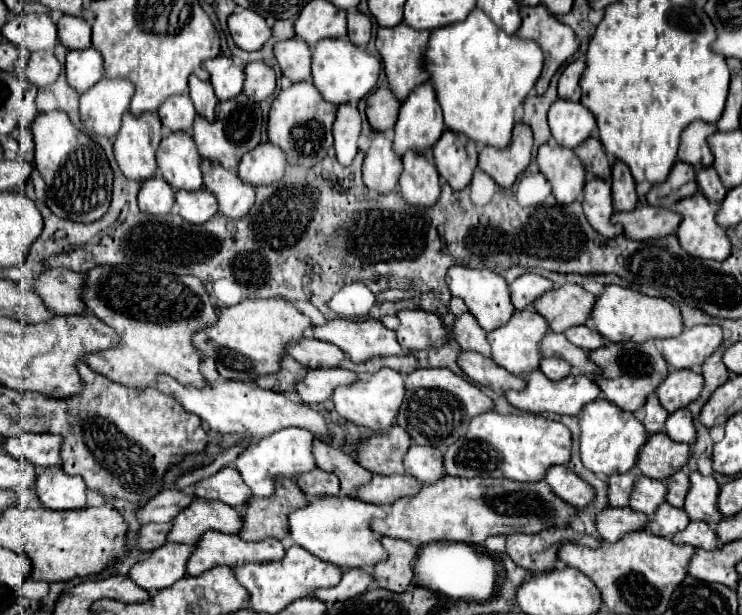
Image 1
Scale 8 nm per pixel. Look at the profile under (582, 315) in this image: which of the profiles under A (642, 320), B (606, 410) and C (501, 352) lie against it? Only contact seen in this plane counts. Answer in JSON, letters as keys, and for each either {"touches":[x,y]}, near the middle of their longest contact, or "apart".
{"A":{"touches":[592,309]},"B":"apart","C":{"touches":[543,317]}}

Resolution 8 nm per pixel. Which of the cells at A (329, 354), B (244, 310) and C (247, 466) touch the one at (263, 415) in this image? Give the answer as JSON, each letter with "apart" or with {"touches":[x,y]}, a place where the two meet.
{"A":"apart","B":{"touches":[241,380]},"C":{"touches":[288,427]}}

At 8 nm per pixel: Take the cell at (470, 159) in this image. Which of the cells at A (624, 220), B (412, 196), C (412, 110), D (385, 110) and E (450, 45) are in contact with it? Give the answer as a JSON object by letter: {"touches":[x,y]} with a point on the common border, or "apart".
{"A":"apart","B":{"touches":[435,166]},"C":{"touches":[437,140]},"D":"apart","E":{"touches":[462,133]}}

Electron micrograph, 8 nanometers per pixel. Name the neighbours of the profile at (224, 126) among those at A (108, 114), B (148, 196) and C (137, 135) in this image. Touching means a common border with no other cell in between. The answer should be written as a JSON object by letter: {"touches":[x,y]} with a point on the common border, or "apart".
{"A":"apart","B":"apart","C":"apart"}

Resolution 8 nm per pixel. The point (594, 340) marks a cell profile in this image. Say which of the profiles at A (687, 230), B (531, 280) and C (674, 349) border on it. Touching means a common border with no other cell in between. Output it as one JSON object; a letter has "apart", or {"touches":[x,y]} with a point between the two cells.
{"A":"apart","B":"apart","C":"apart"}

